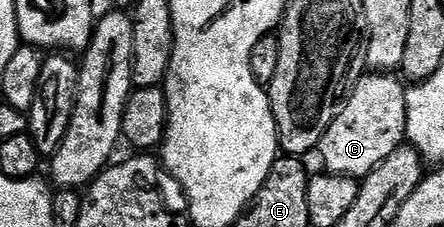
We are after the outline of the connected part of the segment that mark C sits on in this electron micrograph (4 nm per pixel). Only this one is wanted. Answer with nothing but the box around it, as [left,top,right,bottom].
[318,73,406,177]

